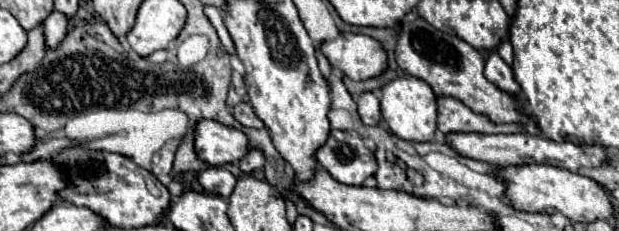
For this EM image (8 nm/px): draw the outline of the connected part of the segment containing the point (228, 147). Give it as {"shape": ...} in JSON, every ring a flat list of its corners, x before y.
{"shape":[[204,119,196,125,194,149,202,161,218,167,242,159,248,151,248,139,238,129]]}

